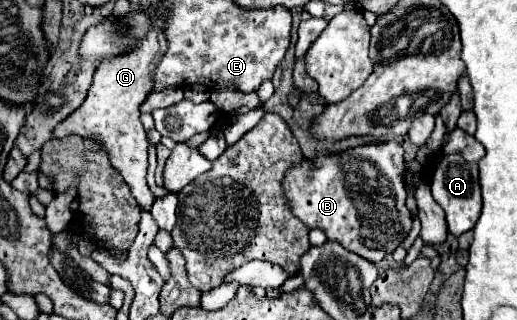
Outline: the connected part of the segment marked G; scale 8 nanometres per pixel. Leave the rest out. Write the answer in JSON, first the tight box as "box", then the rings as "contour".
{"box":[54,23,168,211],"contour":[[[158,23],[146,35],[142,45],[138,45],[134,51],[122,57],[102,59],[98,69],[94,71],[94,79],[90,85],[90,93],[86,95],[86,101],[78,107],[78,111],[74,111],[70,117],[66,117],[66,121],[58,123],[54,129],[54,137],[66,137],[70,133],[76,133],[100,141],[110,155],[110,163],[122,173],[138,205],[146,211],[150,211],[150,205],[154,203],[154,195],[146,185],[148,139],[138,117],[140,117],[140,105],[150,93],[152,71],[156,63],[162,59],[162,55],[166,53],[166,47],[168,47],[166,37],[162,35],[162,25]]]}

